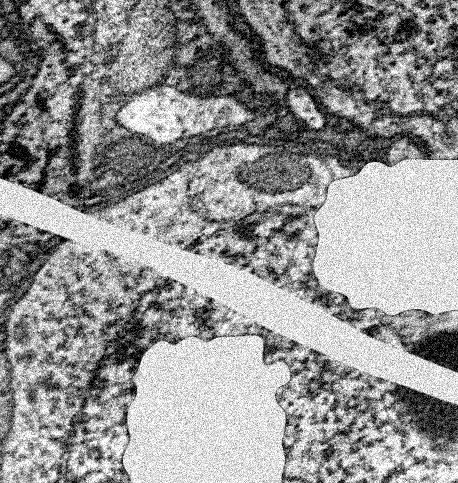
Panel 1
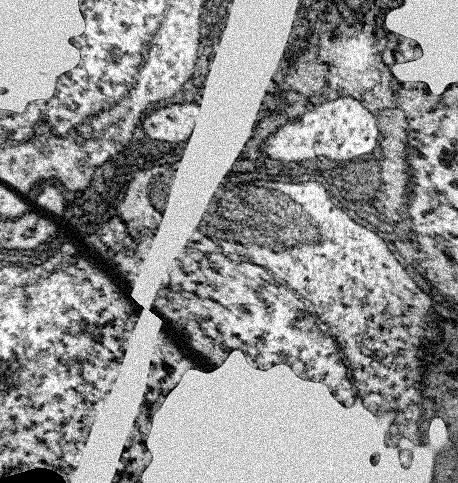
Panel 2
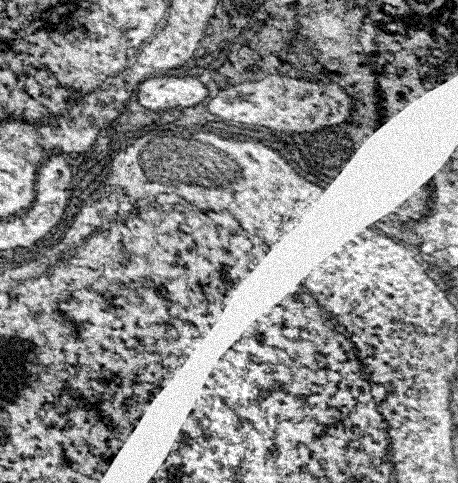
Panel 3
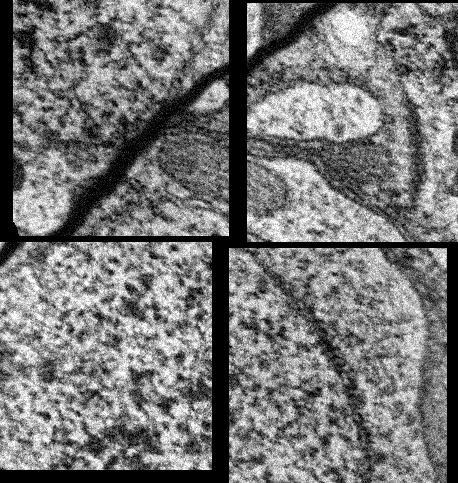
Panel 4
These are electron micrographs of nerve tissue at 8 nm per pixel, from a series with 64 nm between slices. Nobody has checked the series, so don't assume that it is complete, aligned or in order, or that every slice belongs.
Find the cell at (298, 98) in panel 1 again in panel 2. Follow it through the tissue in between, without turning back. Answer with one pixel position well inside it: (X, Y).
(178, 124)

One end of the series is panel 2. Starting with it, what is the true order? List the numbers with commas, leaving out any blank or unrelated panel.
2, 4, 3, 1

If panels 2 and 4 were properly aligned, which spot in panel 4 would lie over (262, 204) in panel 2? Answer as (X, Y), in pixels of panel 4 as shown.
(256, 179)

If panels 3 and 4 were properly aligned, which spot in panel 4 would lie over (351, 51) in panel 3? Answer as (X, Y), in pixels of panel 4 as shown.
(371, 56)

